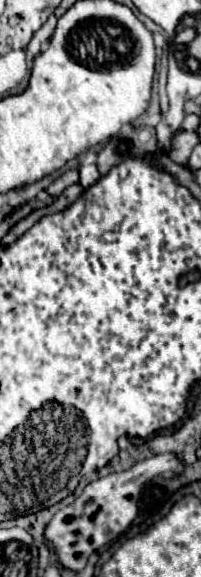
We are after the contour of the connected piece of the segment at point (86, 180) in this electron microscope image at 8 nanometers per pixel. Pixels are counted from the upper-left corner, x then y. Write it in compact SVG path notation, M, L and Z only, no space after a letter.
M92 163L92 165L80 165L80 167L78 167L78 175L80 175L80 185L82 185L84 189L92 187L92 185L100 179L100 173L98 173L98 169L96 169L94 163Z

